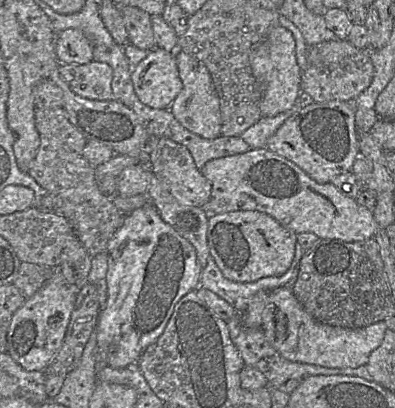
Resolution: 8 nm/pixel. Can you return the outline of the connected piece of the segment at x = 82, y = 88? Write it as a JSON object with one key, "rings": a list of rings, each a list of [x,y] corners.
{"rings":[[[92,60],[86,64],[59,64],[59,73],[75,94],[90,100],[111,100],[112,68]]]}

